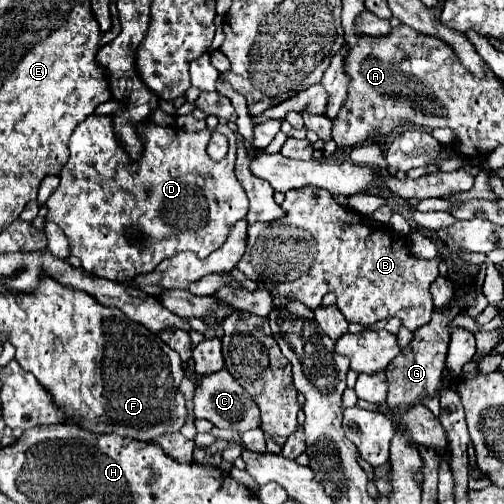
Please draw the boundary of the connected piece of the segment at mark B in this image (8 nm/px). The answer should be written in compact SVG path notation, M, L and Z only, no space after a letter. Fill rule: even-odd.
M318 187L288 191L282 207L286 215L282 215L280 219L272 223L248 225L246 251L236 265L246 277L250 277L252 281L260 281L260 287L270 291L272 295L276 293L284 295L286 299L300 299L312 311L322 303L322 297L332 291L338 297L338 309L350 323L372 325L386 317L398 317L404 327L416 331L430 321L434 309L428 289L440 275L440 263L446 261L442 255L434 259L416 257L410 251L408 237L392 231L390 227L372 223L368 215L338 205L328 191Z

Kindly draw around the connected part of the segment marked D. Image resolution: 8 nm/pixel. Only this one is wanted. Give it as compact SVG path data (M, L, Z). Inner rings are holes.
M88 115L88 119L84 119L84 123L80 123L80 127L76 127L70 137L70 159L60 171L58 189L46 201L46 219L54 221L66 233L72 243L72 255L82 261L82 267L96 277L118 283L130 283L136 275L152 271L160 261L182 251L210 255L218 249L218 245L224 243L228 231L232 231L236 221L244 219L248 213L248 199L234 173L236 137L228 125L218 125L218 131L224 133L230 143L228 155L222 161L212 161L206 153L206 145L210 141L208 129L190 133L172 125L160 127L148 121L138 123L136 129L144 143L144 151L140 159L130 159L120 139L116 139L112 115ZM130 205L142 209L142 215L138 219L138 213L134 213ZM128 229L138 235L136 241L126 235Z

